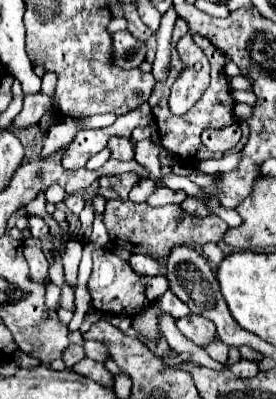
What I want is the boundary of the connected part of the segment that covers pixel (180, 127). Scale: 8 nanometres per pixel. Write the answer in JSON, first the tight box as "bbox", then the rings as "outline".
{"bbox":[148,20,234,164],"outline":[[[176,20],[174,34],[172,34],[170,73],[166,81],[154,86],[154,92],[152,92],[150,100],[148,100],[148,104],[150,104],[150,108],[152,108],[152,116],[156,118],[156,126],[158,126],[158,134],[160,134],[162,146],[168,148],[170,152],[174,152],[174,156],[196,164],[196,162],[200,162],[200,160],[217,158],[216,155],[206,150],[206,146],[200,142],[200,134],[202,134],[202,130],[206,130],[206,128],[222,128],[222,126],[228,126],[230,122],[234,122],[234,116],[232,116],[232,102],[234,102],[234,100],[232,100],[230,94],[228,94],[230,90],[228,90],[228,86],[226,86],[226,82],[224,82],[224,80],[226,80],[226,74],[222,72],[222,64],[226,62],[226,58],[224,58],[222,52],[218,52],[206,38],[202,38],[202,36],[192,36],[192,38],[194,38],[194,44],[198,44],[198,48],[202,48],[202,52],[206,54],[206,58],[208,58],[208,62],[210,62],[210,68],[212,68],[212,70],[210,70],[210,78],[212,78],[212,80],[210,80],[208,90],[202,94],[202,98],[200,98],[186,114],[174,116],[174,114],[168,110],[171,86],[183,68],[183,64],[176,51],[176,44],[178,40],[182,38],[182,34],[186,34],[186,32],[188,32],[186,22]]]}

